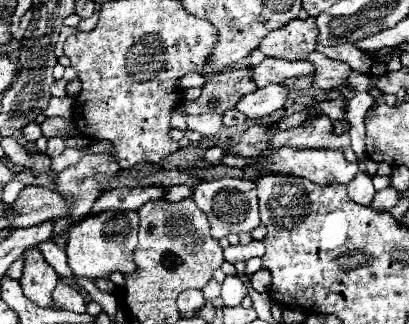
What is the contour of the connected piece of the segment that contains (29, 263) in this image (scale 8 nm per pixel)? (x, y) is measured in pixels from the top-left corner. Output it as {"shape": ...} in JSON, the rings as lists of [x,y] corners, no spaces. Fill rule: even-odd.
{"shape":[[[28,248],[24,252],[24,274],[20,278],[20,286],[24,296],[40,306],[52,308],[52,292],[58,284],[58,274],[54,268],[42,260],[38,248]]]}

